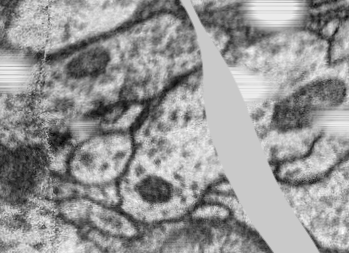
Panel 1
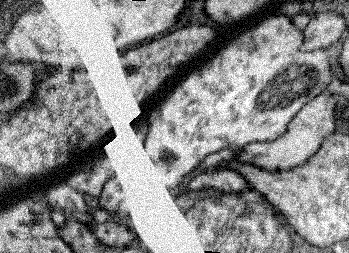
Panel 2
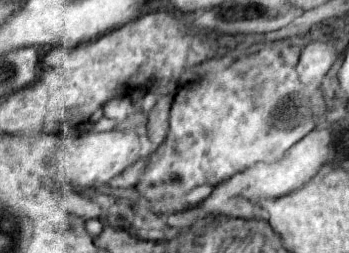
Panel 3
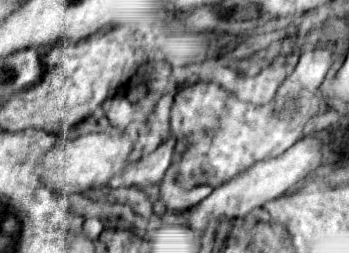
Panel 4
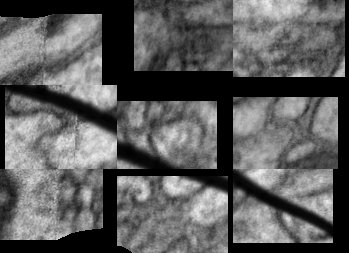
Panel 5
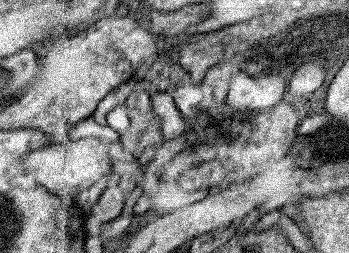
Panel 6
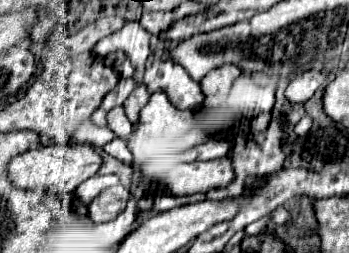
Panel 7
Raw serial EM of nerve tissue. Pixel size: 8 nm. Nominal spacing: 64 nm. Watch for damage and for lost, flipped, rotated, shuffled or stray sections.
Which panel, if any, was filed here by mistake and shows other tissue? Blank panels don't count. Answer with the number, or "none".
none

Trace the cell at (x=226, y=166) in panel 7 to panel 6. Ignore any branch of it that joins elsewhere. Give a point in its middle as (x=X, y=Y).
(x=202, y=178)

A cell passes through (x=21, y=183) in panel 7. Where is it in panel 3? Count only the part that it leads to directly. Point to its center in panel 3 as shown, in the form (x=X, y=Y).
(x=93, y=162)

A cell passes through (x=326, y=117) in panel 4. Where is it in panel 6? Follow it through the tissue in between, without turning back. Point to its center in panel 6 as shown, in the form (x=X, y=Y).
(x=314, y=123)

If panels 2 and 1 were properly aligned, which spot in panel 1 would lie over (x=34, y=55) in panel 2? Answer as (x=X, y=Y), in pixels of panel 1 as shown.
(x=19, y=45)

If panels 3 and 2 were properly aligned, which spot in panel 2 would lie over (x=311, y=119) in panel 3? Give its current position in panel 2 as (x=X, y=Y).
(x=306, y=92)

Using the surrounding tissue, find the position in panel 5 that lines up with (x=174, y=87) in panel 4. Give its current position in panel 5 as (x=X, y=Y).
(x=151, y=125)

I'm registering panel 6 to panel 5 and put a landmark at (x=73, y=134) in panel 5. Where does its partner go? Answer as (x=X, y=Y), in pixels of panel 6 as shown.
(x=62, y=152)

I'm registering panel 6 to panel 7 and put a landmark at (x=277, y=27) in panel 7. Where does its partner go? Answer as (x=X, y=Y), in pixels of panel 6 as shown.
(x=277, y=27)

